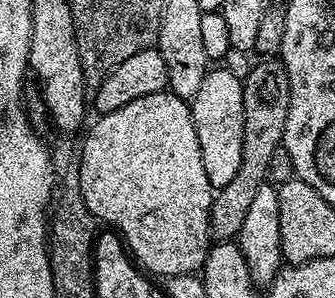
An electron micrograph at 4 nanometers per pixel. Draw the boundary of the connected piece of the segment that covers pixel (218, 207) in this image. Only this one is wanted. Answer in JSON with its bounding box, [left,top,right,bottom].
[212,58,292,238]

